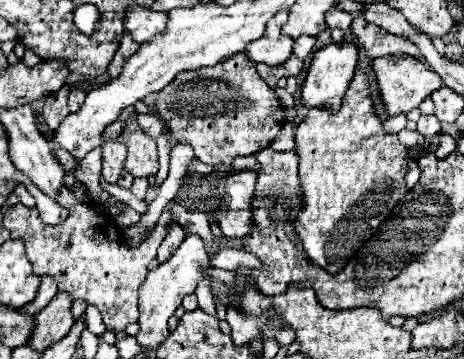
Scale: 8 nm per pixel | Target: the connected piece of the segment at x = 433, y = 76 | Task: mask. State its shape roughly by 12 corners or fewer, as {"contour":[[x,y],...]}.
{"contour":[[402,53],[374,59],[390,117],[418,107],[442,77]]}

